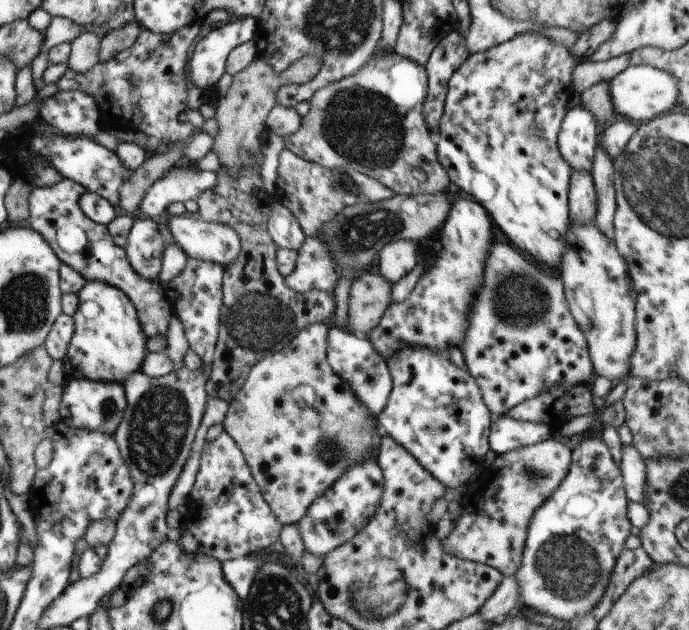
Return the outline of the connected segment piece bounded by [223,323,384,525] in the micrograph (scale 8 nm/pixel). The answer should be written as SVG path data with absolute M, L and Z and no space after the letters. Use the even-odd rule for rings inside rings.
M325 323L310 324L297 332L280 352L262 358L250 370L236 398L229 402L230 408L224 419L223 430L239 445L264 500L283 525L300 522L312 502L332 488L350 466L362 460L378 460L380 438L384 435L378 420L372 420L368 408L356 398L356 392L328 364L328 332ZM300 386L314 389L314 404L300 406L294 400L294 390Z

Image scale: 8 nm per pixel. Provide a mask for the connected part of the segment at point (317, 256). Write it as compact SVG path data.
M323 236L306 237L298 251L296 268L284 277L284 282L296 292L317 290L333 294L340 282L340 272L336 272L336 260L328 252Z

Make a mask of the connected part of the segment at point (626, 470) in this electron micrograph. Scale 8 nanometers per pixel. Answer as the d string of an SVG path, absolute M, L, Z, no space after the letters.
M632 445L622 446L621 474L624 490L629 502L644 503L646 494L646 462L643 456Z

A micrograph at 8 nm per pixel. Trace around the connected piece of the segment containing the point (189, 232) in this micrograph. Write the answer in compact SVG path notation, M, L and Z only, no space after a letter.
M182 214L182 215L166 215L163 217L170 232L174 238L174 242L184 250L187 258L194 260L208 260L223 265L225 268L240 254L241 242L238 233L232 230L230 226L216 224L216 222L206 222L198 215Z

